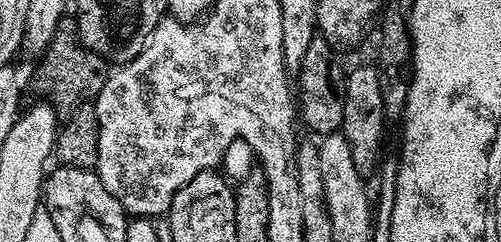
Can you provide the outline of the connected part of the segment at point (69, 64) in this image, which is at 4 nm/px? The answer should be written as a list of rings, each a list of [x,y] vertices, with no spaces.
[[[65,17],[58,21],[54,37],[48,42],[43,55],[39,56],[34,67],[34,89],[37,96],[52,104],[57,116],[67,117],[84,103],[95,100],[96,95],[106,85],[110,74],[110,64],[98,53],[94,53],[80,42],[76,32],[76,20]]]

